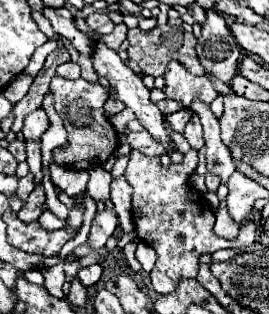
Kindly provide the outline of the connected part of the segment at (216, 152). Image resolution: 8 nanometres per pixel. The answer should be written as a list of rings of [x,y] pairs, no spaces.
[[[199,100],[191,104],[191,110],[199,114],[203,130],[205,130],[205,158],[207,158],[207,170],[211,174],[217,174],[223,184],[229,182],[231,174],[237,170],[235,162],[231,158],[231,152],[225,148],[225,144],[219,138],[219,120],[211,112],[211,108]]]

